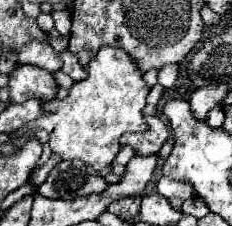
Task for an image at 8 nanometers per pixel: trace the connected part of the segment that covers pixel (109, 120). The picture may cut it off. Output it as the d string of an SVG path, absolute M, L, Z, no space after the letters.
M101 46L97 56L87 64L87 78L75 82L65 100L51 100L45 104L41 128L49 132L51 152L61 160L79 158L93 170L109 166L119 152L119 138L125 132L143 132L143 106L149 86L143 82L141 70L127 58L125 50Z

